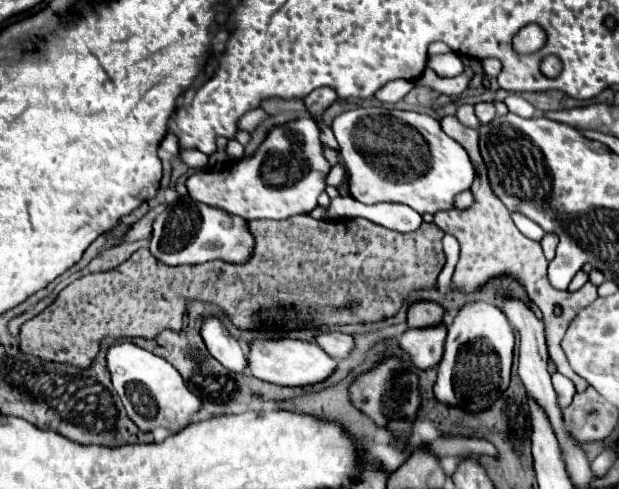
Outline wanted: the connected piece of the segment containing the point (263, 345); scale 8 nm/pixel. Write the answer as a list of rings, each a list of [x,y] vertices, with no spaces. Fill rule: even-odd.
[[[253,339],[249,343],[249,355],[247,355],[247,373],[275,383],[275,385],[287,385],[287,387],[299,387],[299,385],[311,385],[327,379],[337,367],[337,361],[325,355],[321,347],[317,347],[311,341],[301,339]]]

